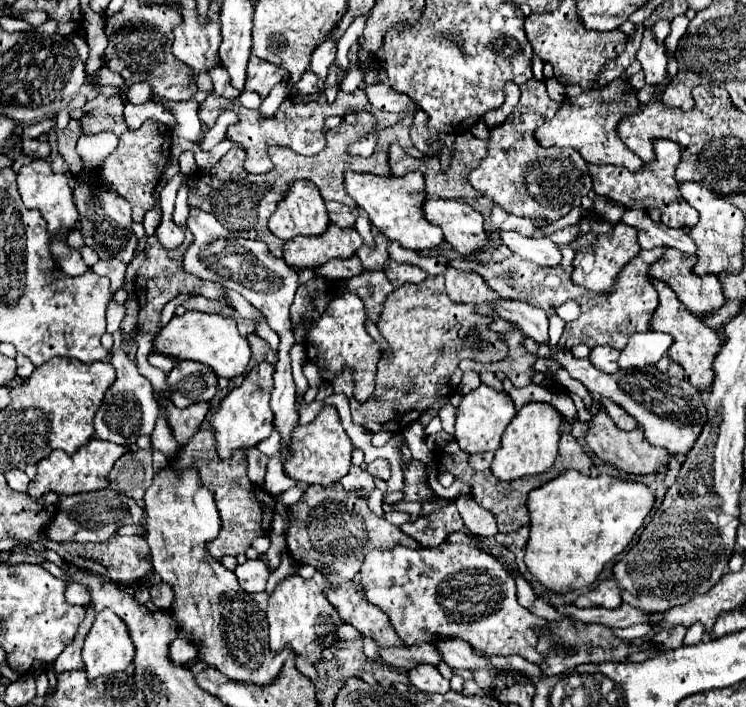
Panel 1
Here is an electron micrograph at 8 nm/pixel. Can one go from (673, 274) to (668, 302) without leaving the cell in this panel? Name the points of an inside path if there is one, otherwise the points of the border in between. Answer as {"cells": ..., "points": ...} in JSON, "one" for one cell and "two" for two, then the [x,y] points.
{"cells":"two","points":[[650,277],[666,282],[673,289],[677,298],[684,304],[684,307],[687,307],[688,311],[701,317]]}

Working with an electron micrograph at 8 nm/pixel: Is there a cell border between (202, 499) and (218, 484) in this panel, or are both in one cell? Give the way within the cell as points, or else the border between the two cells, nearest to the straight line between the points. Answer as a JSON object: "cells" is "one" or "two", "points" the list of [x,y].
{"cells":"two","points":[[176,470],[178,473],[181,473],[184,469],[195,467],[199,473],[200,483],[206,489],[213,492],[221,519],[221,529],[217,536]]}

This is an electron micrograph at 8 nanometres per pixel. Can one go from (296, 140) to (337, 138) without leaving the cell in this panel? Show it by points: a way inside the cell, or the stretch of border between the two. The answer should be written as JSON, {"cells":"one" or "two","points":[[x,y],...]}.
{"cells":"two","points":[[254,175],[266,174],[272,170],[272,160],[268,155],[269,148],[273,146],[285,147],[303,156],[314,156],[325,148],[326,135]]}

